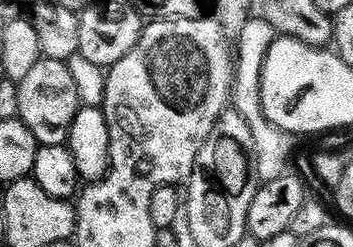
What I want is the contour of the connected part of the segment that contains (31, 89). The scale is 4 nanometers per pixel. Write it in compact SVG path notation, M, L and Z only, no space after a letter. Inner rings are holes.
M38 57L18 79L17 117L27 124L36 145L60 146L66 143L70 126L80 102L74 77L64 59Z

